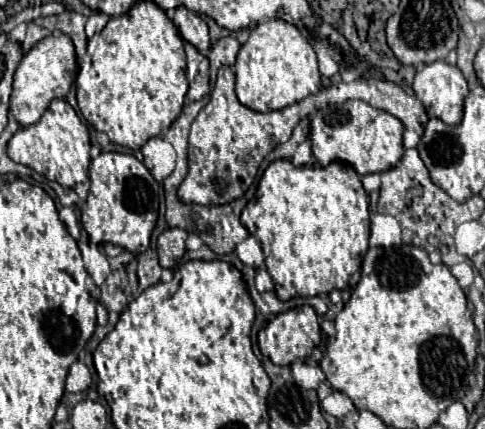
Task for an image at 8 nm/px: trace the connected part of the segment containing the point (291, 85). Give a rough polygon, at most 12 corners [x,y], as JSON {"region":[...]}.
{"region":[[259,22],[237,54],[239,102],[257,112],[321,90],[307,32]]}

